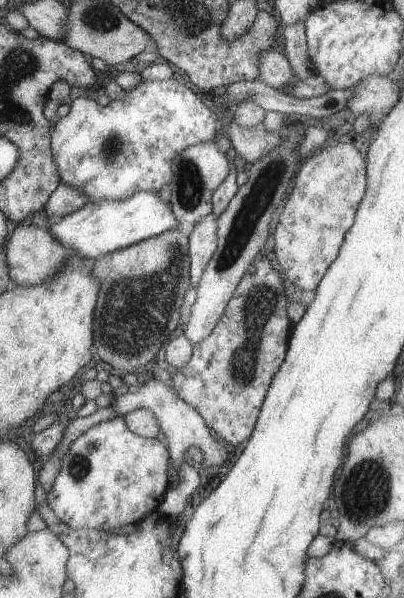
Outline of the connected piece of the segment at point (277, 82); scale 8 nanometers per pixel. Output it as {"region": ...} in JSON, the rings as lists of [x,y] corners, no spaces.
{"region":[[[273,48],[260,54],[260,77],[258,80],[280,91],[289,89],[299,81],[291,70],[287,57]]]}

